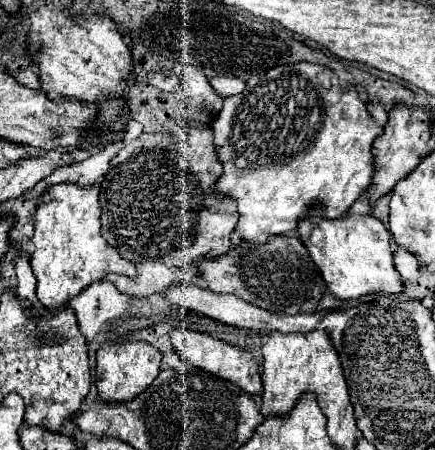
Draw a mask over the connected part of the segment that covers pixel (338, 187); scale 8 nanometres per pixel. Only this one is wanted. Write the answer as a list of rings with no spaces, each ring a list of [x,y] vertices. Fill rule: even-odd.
[[[297,62],[297,64],[283,64],[283,66],[275,66],[275,68],[269,68],[263,76],[253,76],[249,78],[245,90],[237,96],[229,96],[223,100],[223,108],[221,112],[217,114],[217,118],[211,122],[211,128],[215,132],[215,146],[217,146],[217,154],[219,154],[219,160],[223,162],[223,174],[217,182],[217,190],[221,194],[227,194],[227,196],[233,196],[237,200],[237,212],[239,212],[239,222],[237,222],[237,232],[243,240],[249,240],[249,242],[257,242],[257,244],[263,244],[267,242],[267,238],[271,234],[289,234],[295,230],[295,224],[299,218],[305,216],[305,210],[311,206],[311,204],[317,204],[321,202],[325,206],[325,216],[329,218],[337,218],[341,214],[345,214],[351,204],[363,196],[369,186],[371,186],[371,174],[375,174],[375,164],[373,164],[373,140],[383,132],[381,126],[375,122],[375,118],[367,112],[367,104],[359,98],[359,92],[353,84],[339,84],[339,78],[335,76],[335,72],[327,66],[321,66],[321,64],[309,64],[309,62]]]

